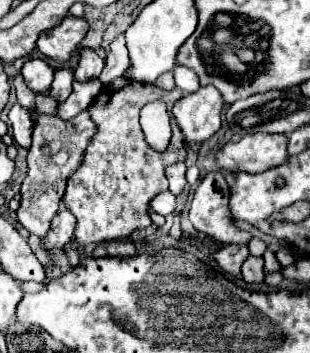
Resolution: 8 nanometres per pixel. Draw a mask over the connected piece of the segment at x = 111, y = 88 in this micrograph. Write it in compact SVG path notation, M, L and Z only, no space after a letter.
M124 77L108 83L102 93L88 107L90 117L98 125L96 141L88 149L88 161L81 165L69 178L62 200L74 213L80 227L76 227L76 243L92 245L106 239L130 237L136 229L146 229L152 225L150 203L152 199L168 189L168 179L164 177L164 167L186 159L184 137L176 123L172 123L172 139L166 151L154 151L140 127L140 109L156 99L164 99L168 109L184 97L182 89L162 91L156 85L144 85L138 81L128 81Z

